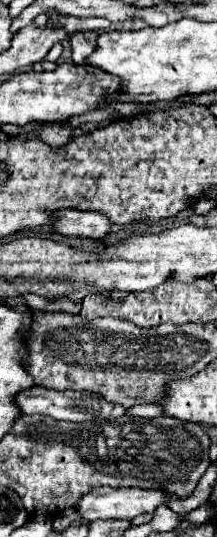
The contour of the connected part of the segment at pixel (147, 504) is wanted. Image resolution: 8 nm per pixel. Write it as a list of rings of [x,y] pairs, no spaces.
[[[98,487],[92,489],[86,497],[78,499],[74,509],[82,517],[82,521],[96,521],[96,519],[134,519],[142,513],[154,513],[160,503],[168,503],[176,499],[172,493],[154,491],[154,489],[112,489],[112,487]]]

